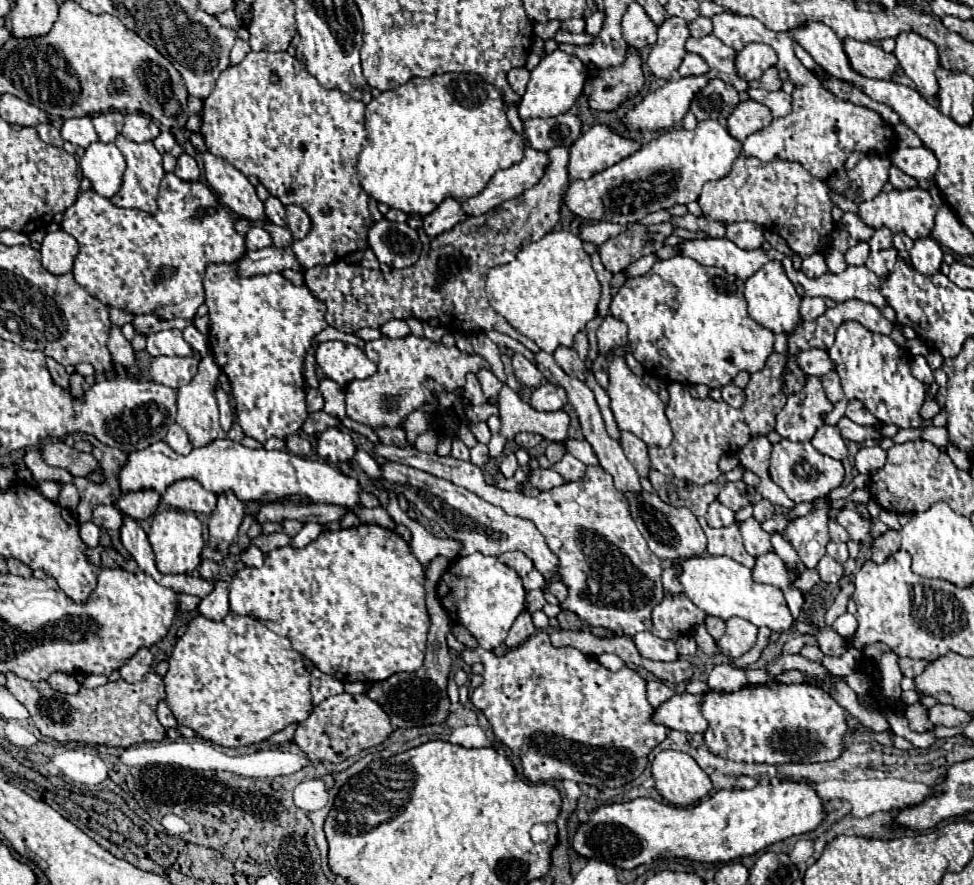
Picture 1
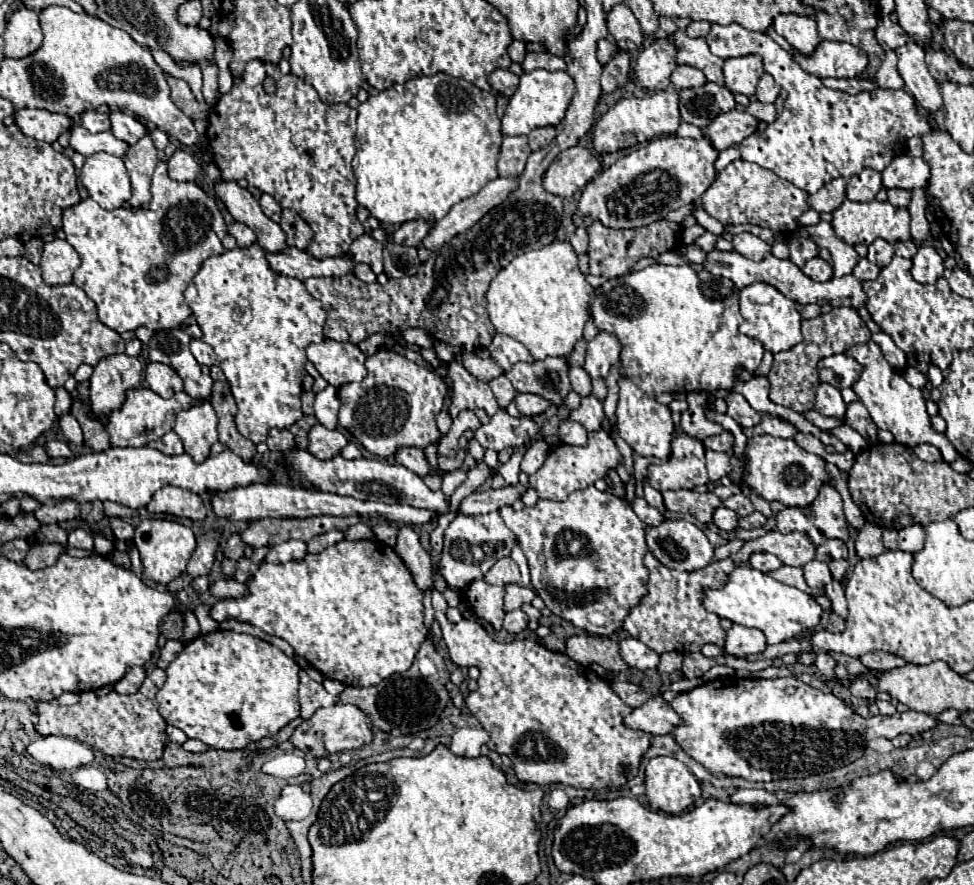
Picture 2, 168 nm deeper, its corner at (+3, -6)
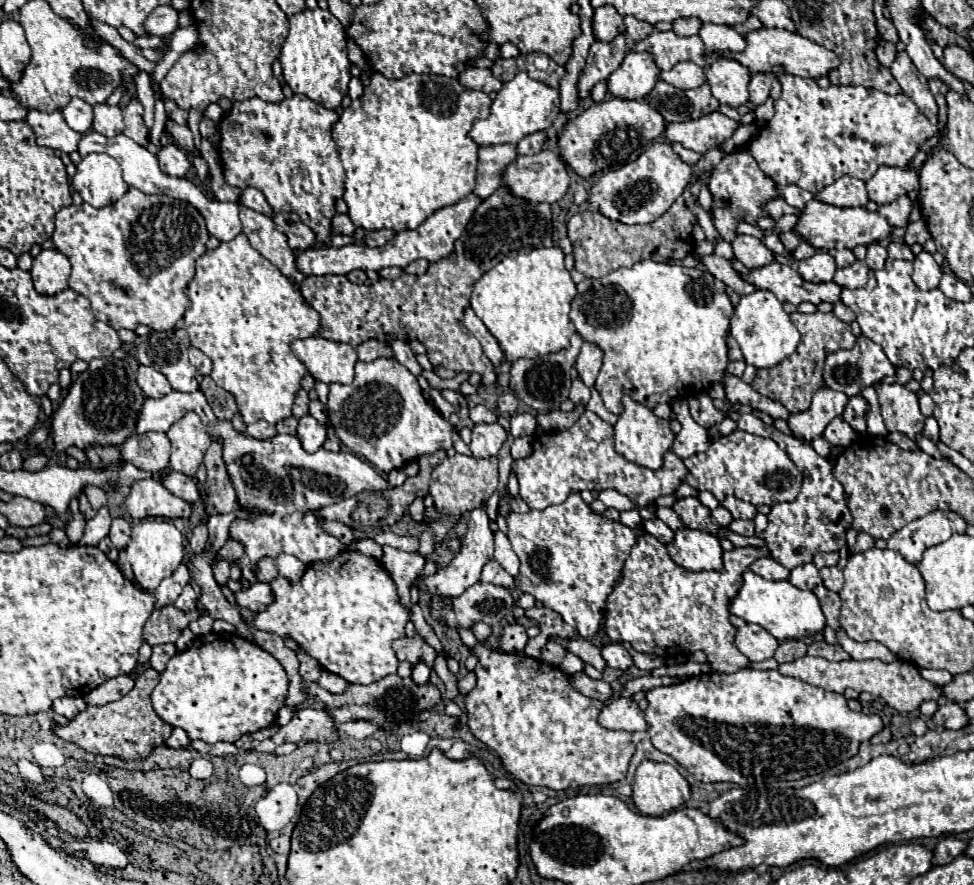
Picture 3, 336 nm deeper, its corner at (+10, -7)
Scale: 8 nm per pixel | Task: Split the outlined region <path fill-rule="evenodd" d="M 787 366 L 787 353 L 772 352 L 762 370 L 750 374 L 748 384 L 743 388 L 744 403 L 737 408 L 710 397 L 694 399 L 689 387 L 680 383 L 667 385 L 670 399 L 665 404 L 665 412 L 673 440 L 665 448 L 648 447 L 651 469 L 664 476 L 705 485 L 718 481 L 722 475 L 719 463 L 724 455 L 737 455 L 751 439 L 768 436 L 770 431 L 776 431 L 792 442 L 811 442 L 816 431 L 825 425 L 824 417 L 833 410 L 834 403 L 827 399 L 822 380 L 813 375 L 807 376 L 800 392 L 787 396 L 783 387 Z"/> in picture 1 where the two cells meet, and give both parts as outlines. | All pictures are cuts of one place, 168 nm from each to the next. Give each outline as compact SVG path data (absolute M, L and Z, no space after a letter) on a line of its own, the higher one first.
M775 353L766 358L761 371L750 374L745 399L741 407L730 407L724 400L694 399L689 387L680 383L667 385L670 399L665 404L666 418L673 432L673 440L665 448L649 446L651 469L664 476L685 479L697 485L718 481L722 475L719 463L724 455L737 455L751 439L768 436L775 431L775 419L787 402L783 380L787 373L787 353Z
M809 375L800 392L787 396L786 405L775 419L775 431L792 442L811 442L833 408L834 403L823 391L822 380Z

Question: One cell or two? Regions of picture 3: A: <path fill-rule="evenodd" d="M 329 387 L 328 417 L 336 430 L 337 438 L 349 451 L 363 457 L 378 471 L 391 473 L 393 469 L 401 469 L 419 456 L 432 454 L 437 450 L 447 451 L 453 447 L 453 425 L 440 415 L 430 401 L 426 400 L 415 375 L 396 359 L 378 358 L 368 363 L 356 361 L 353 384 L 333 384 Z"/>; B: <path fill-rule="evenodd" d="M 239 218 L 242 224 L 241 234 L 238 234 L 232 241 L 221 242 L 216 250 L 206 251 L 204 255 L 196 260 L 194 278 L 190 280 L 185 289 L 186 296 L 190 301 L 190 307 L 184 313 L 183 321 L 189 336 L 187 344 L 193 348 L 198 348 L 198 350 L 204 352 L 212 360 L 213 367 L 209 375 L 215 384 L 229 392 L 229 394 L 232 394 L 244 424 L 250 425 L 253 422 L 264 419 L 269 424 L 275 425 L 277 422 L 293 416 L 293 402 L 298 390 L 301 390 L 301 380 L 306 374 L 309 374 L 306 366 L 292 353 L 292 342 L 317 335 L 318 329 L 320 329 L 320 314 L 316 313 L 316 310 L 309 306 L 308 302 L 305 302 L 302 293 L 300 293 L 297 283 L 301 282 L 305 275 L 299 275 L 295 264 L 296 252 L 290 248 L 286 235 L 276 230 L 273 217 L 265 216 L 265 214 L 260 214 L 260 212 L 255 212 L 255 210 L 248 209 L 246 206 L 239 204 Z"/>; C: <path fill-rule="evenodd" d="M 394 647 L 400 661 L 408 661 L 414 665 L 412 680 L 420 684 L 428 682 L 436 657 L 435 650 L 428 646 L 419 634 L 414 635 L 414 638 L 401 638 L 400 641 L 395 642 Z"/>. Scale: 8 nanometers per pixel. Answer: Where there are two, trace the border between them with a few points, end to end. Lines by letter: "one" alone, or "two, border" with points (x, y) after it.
A: one
B: two, border (242, 233), (258, 252), (296, 283)
C: two, border (415, 665), (421, 657), (431, 668)

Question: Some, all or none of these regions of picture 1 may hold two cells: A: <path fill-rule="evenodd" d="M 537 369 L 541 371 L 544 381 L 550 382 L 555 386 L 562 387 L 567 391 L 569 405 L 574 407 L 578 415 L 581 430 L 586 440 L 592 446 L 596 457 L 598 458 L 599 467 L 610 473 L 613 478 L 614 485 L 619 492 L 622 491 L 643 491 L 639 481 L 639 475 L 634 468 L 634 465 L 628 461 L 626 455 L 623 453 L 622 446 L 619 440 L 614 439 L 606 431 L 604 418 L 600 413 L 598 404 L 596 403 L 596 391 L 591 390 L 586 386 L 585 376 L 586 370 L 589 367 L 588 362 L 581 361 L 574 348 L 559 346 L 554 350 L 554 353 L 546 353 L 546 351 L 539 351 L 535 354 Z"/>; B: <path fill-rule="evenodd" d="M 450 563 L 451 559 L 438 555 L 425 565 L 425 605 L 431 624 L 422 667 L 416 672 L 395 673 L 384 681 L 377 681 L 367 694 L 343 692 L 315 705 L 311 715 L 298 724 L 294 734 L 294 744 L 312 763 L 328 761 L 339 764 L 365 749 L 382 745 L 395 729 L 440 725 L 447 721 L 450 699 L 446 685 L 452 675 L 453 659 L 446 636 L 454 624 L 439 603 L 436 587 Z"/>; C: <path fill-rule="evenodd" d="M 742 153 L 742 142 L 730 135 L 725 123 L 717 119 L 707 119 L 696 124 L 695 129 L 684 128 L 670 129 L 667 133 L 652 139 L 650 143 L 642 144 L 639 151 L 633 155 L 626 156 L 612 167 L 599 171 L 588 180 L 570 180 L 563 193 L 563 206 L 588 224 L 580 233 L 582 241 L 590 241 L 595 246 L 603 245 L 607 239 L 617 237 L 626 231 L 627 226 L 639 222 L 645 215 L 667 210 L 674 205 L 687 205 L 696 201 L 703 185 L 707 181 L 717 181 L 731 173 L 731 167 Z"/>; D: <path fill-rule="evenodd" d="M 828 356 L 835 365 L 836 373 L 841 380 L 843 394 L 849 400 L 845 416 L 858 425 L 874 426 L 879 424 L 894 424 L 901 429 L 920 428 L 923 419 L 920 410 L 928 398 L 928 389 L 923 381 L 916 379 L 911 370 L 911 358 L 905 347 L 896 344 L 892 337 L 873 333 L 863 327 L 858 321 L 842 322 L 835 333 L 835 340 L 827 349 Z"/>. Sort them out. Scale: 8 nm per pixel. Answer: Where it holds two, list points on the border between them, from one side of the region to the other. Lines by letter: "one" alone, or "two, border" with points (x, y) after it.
A: two, border (552, 354), (553, 360), (567, 374), (584, 381)
B: two, border (366, 694), (389, 716), (394, 729)
C: two, border (588, 223), (605, 220), (621, 223), (626, 226)
D: two, border (849, 400), (856, 398), (879, 423)

